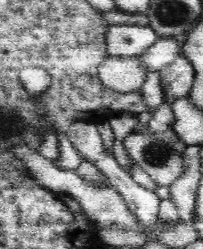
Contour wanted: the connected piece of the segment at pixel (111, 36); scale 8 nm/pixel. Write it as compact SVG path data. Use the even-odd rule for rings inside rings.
M143 21L137 24L117 24L107 28L105 41L109 55L142 54L159 37L155 30Z

